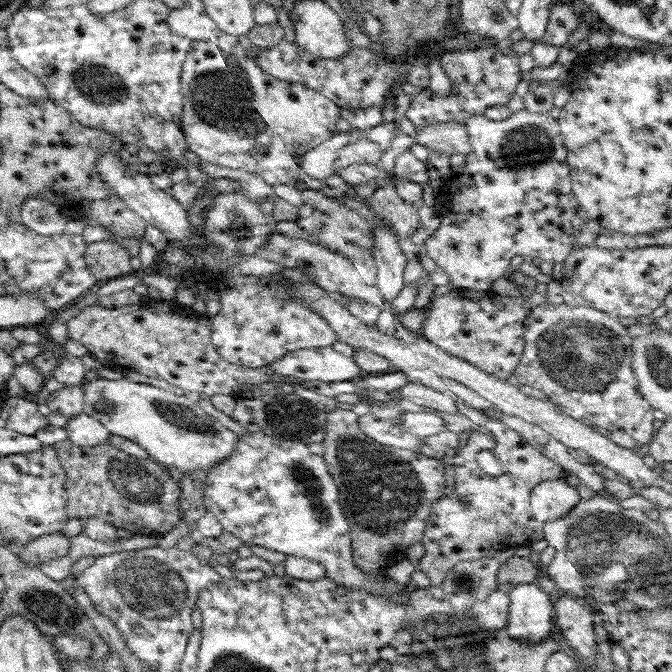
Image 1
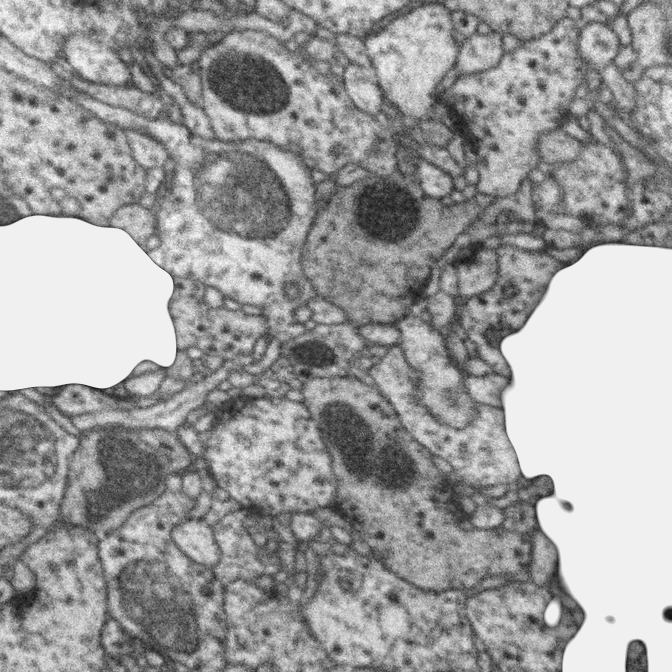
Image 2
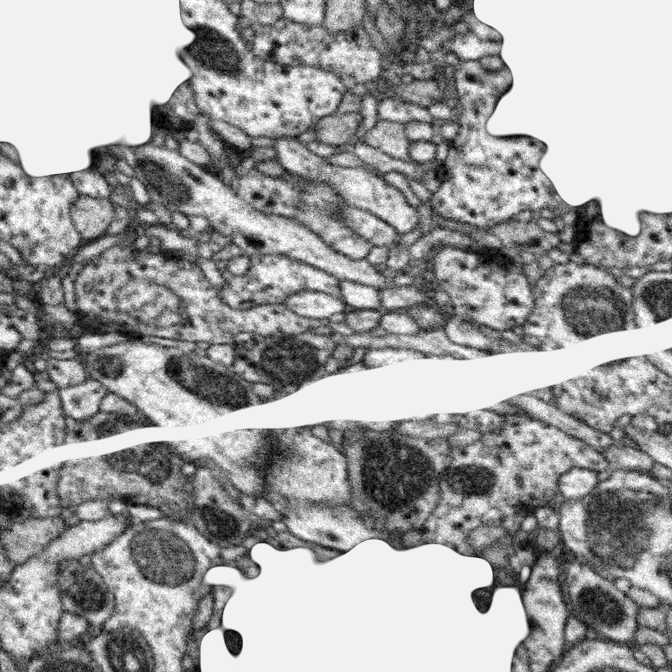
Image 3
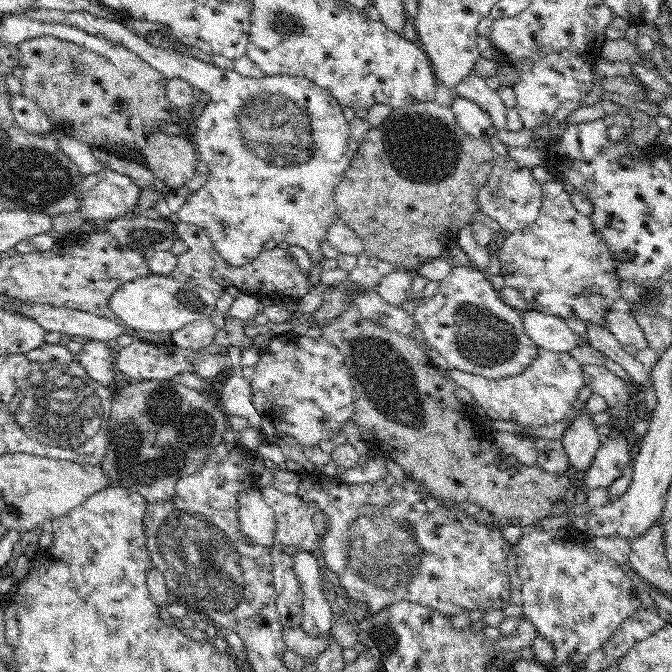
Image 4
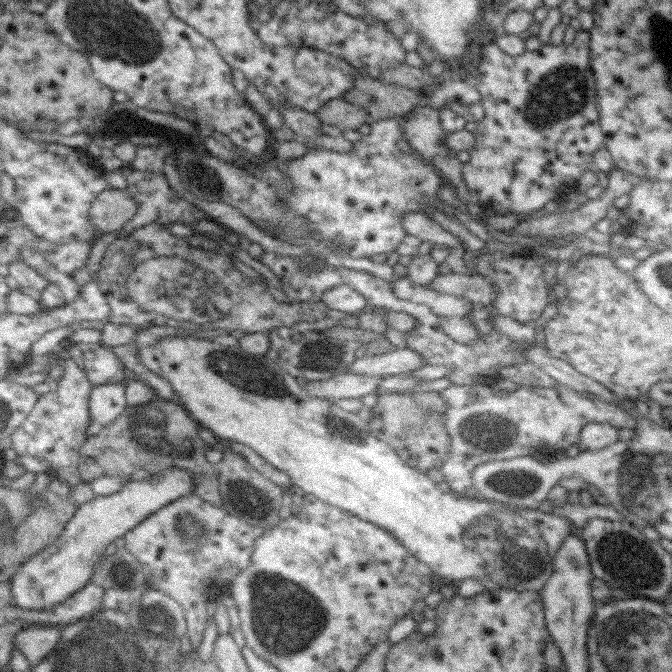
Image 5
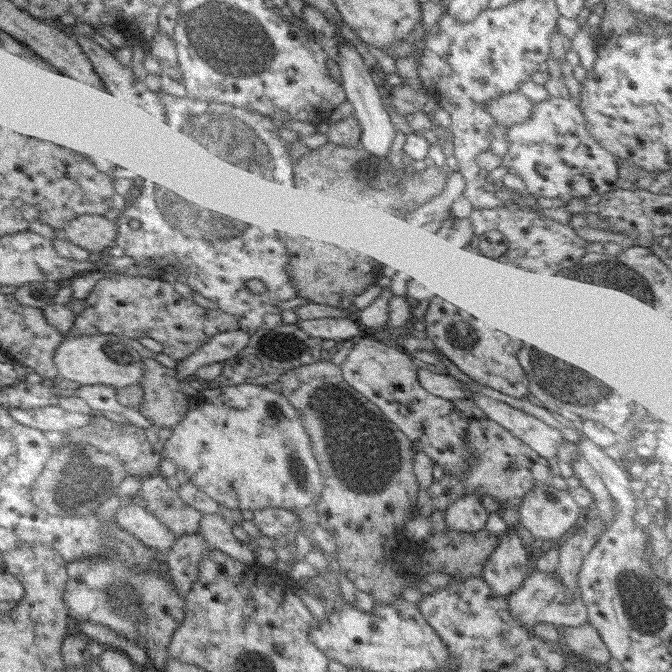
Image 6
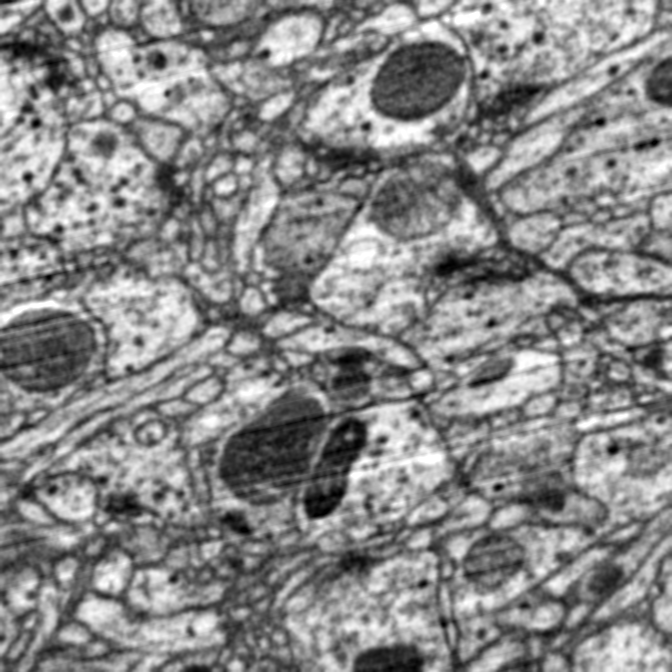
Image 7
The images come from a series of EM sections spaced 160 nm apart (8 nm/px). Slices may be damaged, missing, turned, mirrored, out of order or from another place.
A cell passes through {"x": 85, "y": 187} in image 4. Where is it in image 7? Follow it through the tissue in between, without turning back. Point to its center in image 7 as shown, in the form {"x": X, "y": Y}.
{"x": 595, "y": 272}

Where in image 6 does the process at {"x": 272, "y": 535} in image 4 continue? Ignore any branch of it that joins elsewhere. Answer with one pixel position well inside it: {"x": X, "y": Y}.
{"x": 137, "y": 520}

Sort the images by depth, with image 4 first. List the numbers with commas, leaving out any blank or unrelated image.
4, 2, 6, 7, 1, 3, 5

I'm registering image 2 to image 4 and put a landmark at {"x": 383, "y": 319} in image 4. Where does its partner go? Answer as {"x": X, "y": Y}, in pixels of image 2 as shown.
{"x": 352, "y": 383}

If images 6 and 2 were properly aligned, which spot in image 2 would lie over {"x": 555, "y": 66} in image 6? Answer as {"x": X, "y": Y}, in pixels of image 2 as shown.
{"x": 579, "y": 92}

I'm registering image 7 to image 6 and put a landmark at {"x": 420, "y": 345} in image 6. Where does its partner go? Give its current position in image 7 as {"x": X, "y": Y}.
{"x": 201, "y": 350}

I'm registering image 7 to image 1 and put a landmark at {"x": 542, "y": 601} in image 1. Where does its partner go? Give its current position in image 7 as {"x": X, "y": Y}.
{"x": 104, "y": 571}

